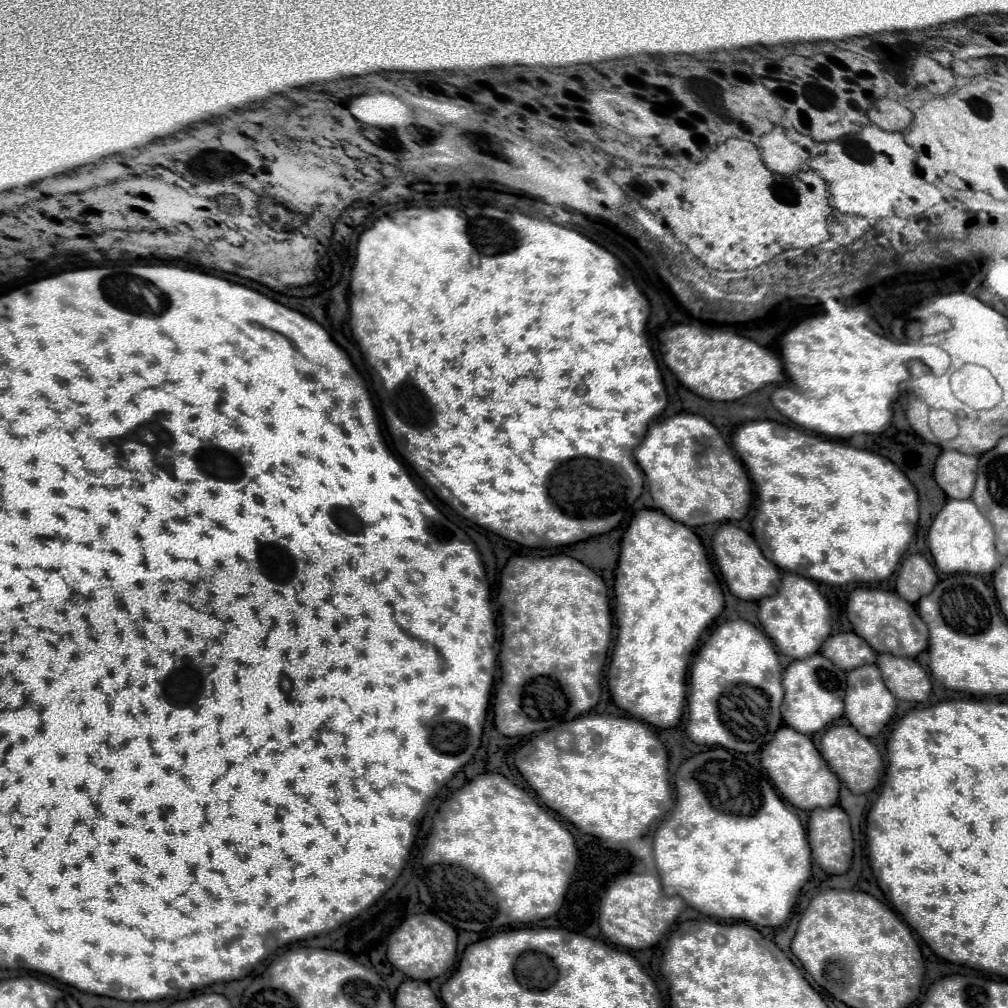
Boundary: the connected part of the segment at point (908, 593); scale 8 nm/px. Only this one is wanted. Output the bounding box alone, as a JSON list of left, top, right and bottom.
[896,553,938,603]

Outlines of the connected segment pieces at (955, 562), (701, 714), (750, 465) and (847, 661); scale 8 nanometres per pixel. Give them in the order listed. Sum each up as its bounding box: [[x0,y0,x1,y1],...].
[[928,499,1000,575],[686,619,784,753],[732,420,918,585],[820,631,876,671]]

